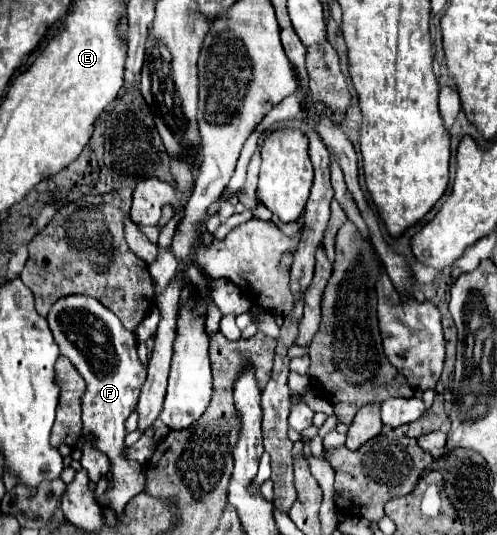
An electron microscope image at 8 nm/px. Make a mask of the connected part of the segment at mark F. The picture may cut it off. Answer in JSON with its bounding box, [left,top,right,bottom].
[46,295,146,513]

